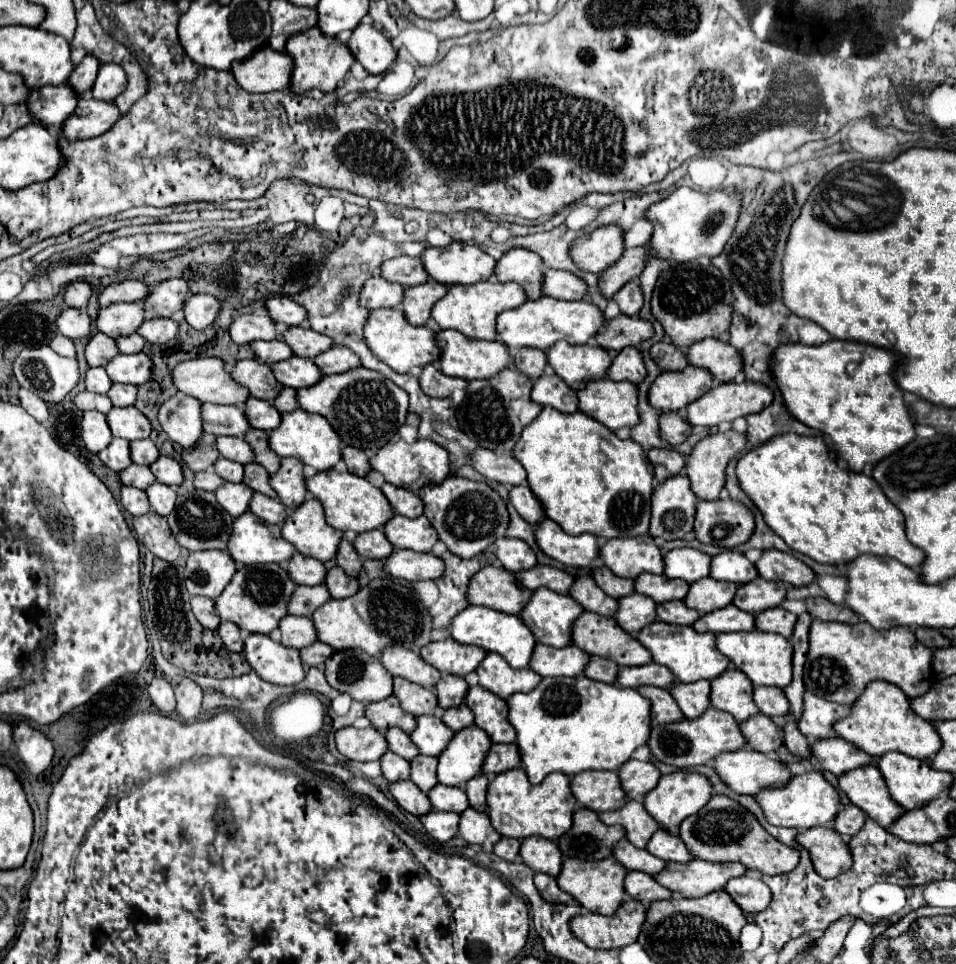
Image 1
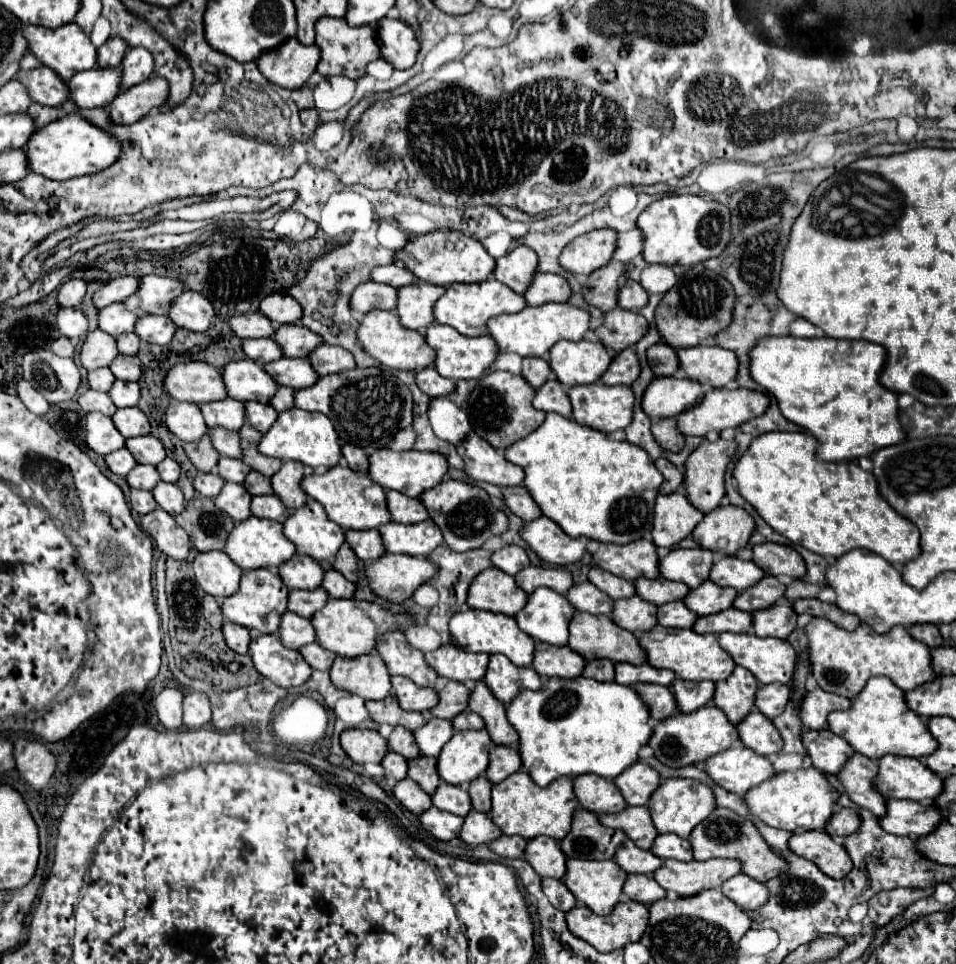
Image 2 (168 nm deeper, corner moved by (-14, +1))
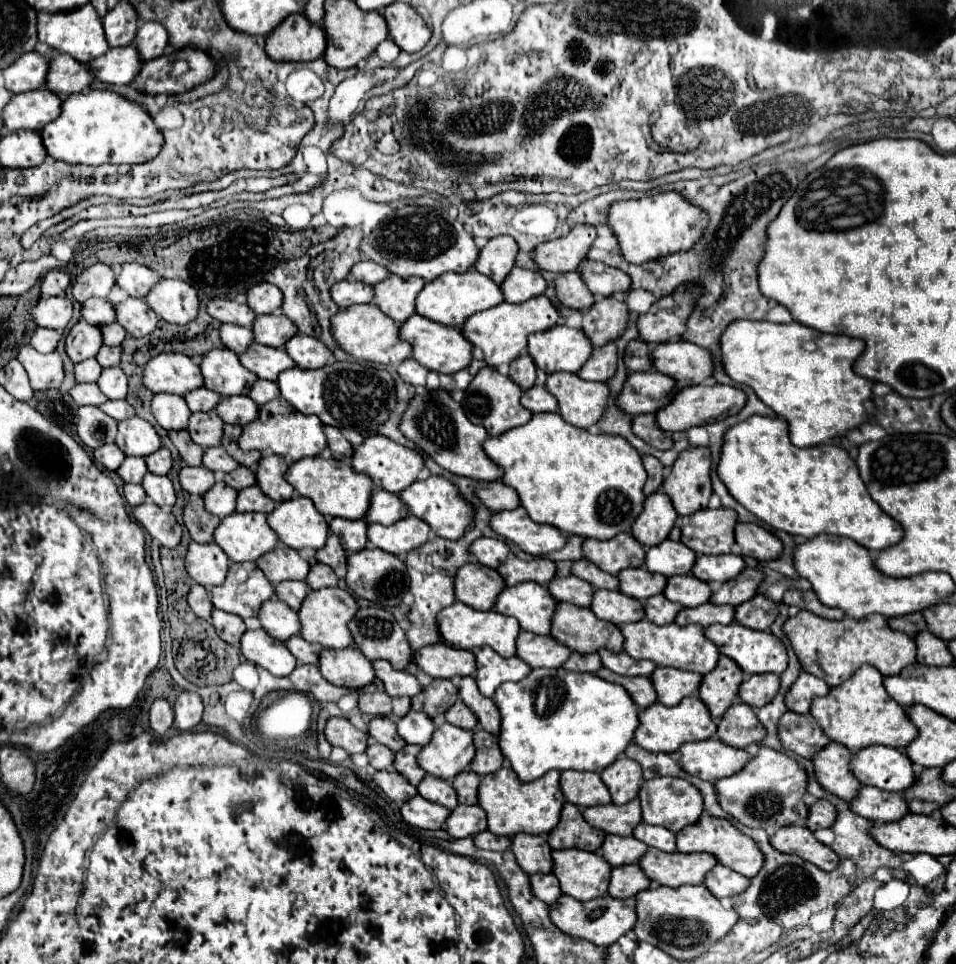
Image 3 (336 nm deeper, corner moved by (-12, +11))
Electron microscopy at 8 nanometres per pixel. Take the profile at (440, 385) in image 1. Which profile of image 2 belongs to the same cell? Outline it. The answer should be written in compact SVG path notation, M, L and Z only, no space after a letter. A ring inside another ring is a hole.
M432 367L416 371L416 385L428 397L442 397L442 395L450 395L454 391L454 381L440 377L438 371Z

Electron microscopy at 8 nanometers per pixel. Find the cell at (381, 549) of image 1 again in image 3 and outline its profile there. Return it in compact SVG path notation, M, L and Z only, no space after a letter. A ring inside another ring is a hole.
M334 517L330 519L330 531L336 533L342 541L342 547L348 551L348 553L356 553L356 551L362 551L368 547L368 523L364 519L360 521L348 521L348 519L340 519L340 517Z

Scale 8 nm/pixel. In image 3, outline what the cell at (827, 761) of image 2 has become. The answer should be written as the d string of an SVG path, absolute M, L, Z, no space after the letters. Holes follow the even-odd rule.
M788 711L778 723L778 735L786 749L806 759L812 759L818 751L822 751L828 743L832 743L810 713L800 715Z

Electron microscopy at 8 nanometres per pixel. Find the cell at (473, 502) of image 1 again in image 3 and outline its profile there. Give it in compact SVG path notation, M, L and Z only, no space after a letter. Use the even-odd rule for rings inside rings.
M430 475L426 479L412 483L408 489L400 493L400 497L408 505L408 511L412 515L424 519L432 527L432 531L444 539L452 539L452 541L460 539L476 521L476 507L470 501L466 501L460 495L458 487L442 475Z

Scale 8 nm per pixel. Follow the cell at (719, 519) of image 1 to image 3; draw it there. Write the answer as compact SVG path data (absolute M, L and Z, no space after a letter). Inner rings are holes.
M702 509L682 517L682 543L698 555L730 553L734 545L734 527L738 513L734 509Z

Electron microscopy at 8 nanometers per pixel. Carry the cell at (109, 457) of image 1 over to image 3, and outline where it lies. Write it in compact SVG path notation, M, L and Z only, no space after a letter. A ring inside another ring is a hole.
M116 443L98 447L98 449L94 451L94 457L96 457L96 461L98 461L100 465L104 465L104 467L110 469L110 471L116 471L116 469L122 465L122 461L126 459L126 455L120 453L120 449L116 447Z

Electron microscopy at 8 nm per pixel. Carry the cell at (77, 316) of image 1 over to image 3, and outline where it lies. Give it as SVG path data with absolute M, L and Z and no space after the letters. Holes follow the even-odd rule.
M42 297L32 309L32 317L40 327L64 331L72 319L72 301L68 297Z

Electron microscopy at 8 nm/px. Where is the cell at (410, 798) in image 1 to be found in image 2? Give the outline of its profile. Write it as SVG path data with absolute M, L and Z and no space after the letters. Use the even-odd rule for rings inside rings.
M410 777L398 781L398 783L392 787L392 793L394 793L394 797L396 797L408 811L412 811L414 815L424 813L424 811L432 805L430 795L424 793L424 791L420 789L420 785L418 785L416 781L412 781Z

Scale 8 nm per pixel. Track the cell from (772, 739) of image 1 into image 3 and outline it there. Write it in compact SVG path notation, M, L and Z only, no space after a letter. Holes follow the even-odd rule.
M734 703L718 723L718 737L732 747L744 749L752 743L760 743L766 737L766 729L758 721L754 707Z

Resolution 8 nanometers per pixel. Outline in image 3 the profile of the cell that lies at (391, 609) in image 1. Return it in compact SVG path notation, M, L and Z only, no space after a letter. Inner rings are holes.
M320 589L320 591L310 591L308 597L304 599L298 615L300 615L300 621L302 621L302 631L300 635L306 639L306 641L312 641L312 643L320 643L324 647L332 647L332 649L342 649L342 647L350 647L354 645L354 639L348 631L348 623L346 621L352 621L352 617L356 615L358 611L356 599L347 590L338 589Z

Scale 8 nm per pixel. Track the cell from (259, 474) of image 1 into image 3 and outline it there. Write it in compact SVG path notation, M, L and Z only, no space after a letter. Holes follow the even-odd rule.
M238 467L238 469L234 469L232 473L228 473L224 477L224 483L228 483L230 487L234 487L234 489L240 491L240 489L246 489L246 487L256 485L256 475L248 467Z

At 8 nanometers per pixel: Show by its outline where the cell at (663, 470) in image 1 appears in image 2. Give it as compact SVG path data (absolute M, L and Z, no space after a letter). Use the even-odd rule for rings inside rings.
M656 459L654 465L664 475L664 483L660 485L660 493L668 495L668 493L678 491L680 485L682 485L682 481L684 481L684 475L670 461L666 461L666 459Z

